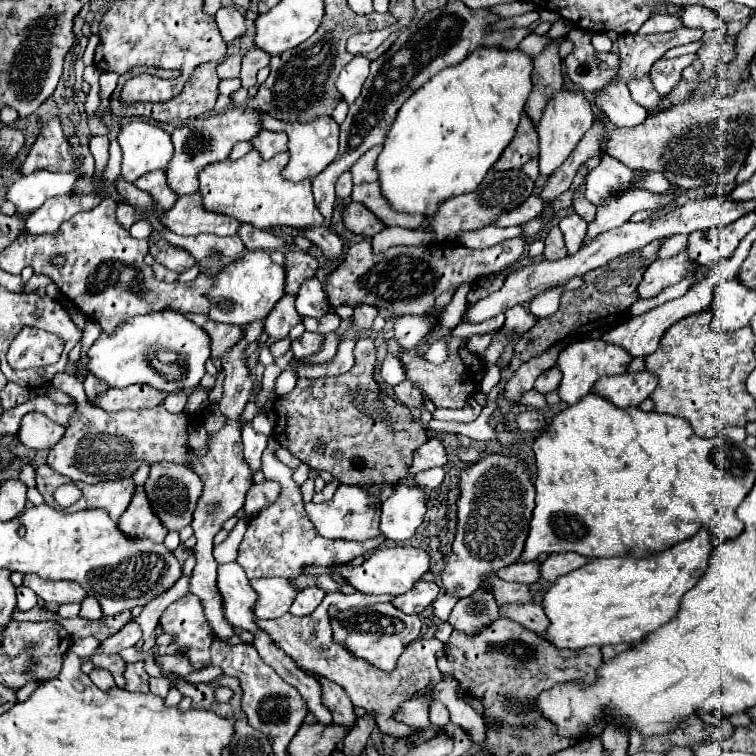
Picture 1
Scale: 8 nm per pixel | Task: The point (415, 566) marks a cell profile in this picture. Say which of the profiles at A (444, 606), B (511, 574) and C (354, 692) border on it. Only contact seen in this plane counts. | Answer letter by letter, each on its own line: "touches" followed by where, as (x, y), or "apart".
A: apart
B: apart
C: touches (373, 594)

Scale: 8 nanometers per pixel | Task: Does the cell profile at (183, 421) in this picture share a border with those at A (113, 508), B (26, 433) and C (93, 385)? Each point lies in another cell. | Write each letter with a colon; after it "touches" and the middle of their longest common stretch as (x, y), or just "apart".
A: touches (102, 480)
B: touches (59, 439)
C: touches (85, 393)

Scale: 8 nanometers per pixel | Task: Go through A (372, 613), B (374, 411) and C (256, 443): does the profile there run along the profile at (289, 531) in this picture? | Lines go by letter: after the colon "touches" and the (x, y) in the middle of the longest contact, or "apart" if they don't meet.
A: apart
B: touches (275, 441)
C: touches (261, 454)

